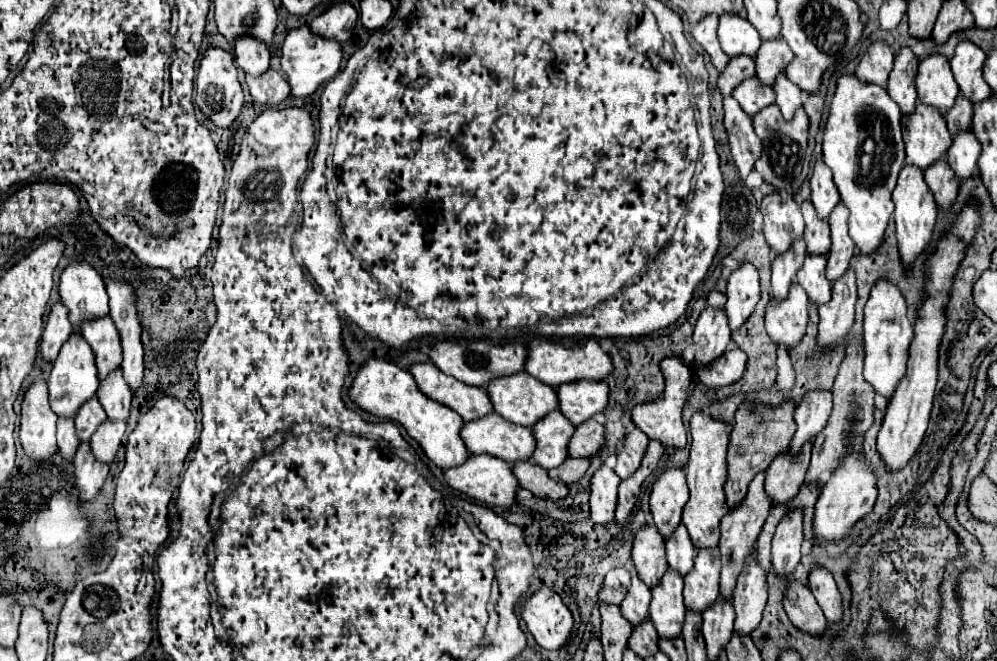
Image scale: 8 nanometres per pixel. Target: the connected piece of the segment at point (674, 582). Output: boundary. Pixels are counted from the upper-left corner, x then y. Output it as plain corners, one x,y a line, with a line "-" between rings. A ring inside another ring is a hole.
668,568
660,584
652,588
650,618
660,636
680,636
684,624
684,598
682,598
682,578
676,570

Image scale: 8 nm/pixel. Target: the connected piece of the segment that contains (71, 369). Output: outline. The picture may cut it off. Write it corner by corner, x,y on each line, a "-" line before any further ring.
72,334
68,342
64,342
56,362
52,364
52,374
48,378
48,388
50,388
50,406
58,416
68,416
74,418
76,410
96,394
98,390
98,368
94,362
92,348
88,342
84,342
82,334

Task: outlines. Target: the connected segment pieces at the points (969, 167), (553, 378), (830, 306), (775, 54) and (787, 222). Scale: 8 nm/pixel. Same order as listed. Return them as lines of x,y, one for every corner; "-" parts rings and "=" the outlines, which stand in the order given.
960,132
952,136
952,144
946,152
946,160
960,180
976,172
978,156
980,156
980,142
972,132
=
558,338
558,340
532,340
526,344
528,356
524,370
536,380
556,388
574,380
604,380
612,372
612,360
594,338
=
848,268
842,278
832,284
832,300
818,306
820,326
818,340
822,344
836,342
850,334
854,322
854,304
856,304
856,276
854,268
=
766,40
758,48
754,62
756,62
756,76
766,84
772,86
776,74
784,72
784,66
792,60
792,50
784,40
=
776,190
764,196
760,212
764,216
764,236
776,254
788,250
788,246
804,234
800,206
786,190

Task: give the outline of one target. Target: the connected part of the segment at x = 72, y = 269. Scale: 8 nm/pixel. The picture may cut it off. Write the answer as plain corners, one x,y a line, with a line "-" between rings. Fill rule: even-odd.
74,260
62,270
62,274
60,274
60,298
62,298
64,306
68,306
68,310
70,310
70,320
74,324
76,332
80,332
80,326
84,320
108,314
106,286
104,286
100,274
88,262

